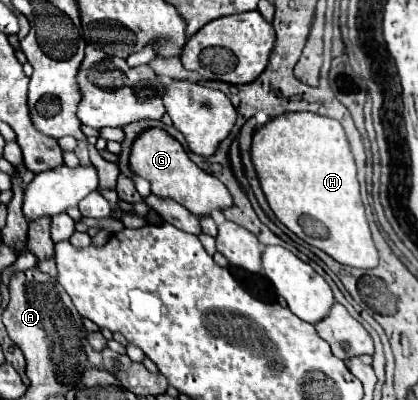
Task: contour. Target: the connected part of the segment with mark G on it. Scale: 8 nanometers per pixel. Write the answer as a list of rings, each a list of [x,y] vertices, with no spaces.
[[[147,129],[133,143],[129,165],[133,173],[145,177],[151,183],[151,193],[161,199],[173,199],[187,207],[195,217],[211,215],[213,211],[225,211],[233,205],[233,197],[227,187],[213,175],[199,169],[185,153],[183,145],[175,141],[163,129]]]

